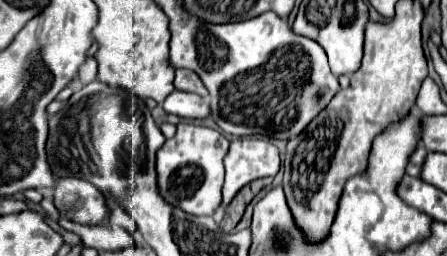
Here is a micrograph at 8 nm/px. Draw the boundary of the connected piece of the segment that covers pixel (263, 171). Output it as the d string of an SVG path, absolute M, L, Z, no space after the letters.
M244 137L244 139L236 139L230 143L230 149L224 157L224 165L226 165L226 181L224 181L224 205L222 205L222 209L250 181L260 179L260 177L274 177L280 169L280 155L278 155L276 145L272 145L270 141L260 139L260 137Z

